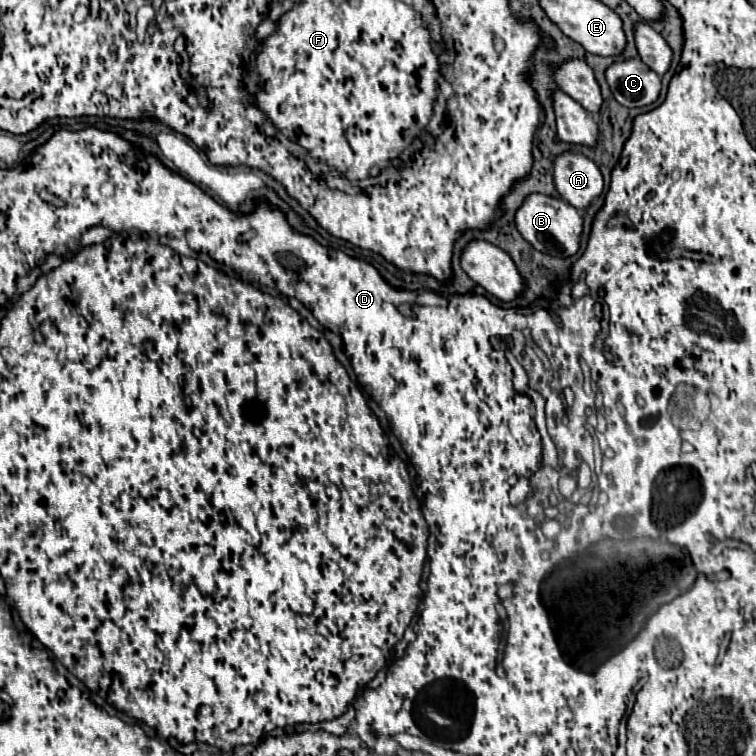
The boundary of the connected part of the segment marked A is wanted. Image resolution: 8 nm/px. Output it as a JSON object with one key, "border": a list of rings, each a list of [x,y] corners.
{"border":[[[564,152],[556,158],[554,184],[558,194],[578,210],[586,210],[604,190],[600,168],[576,152]]]}

